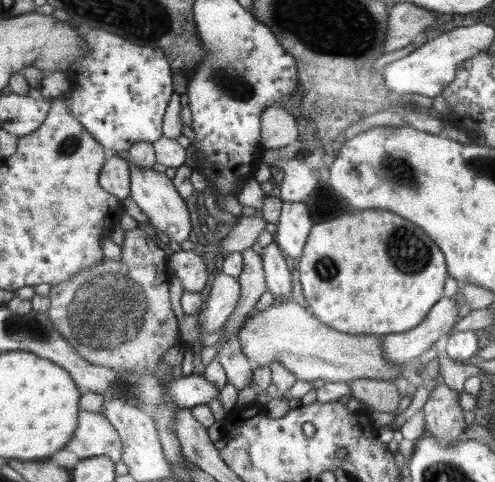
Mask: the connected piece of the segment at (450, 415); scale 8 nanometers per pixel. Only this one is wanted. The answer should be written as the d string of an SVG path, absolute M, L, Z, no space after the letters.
M446 384L438 386L429 396L428 401L424 404L424 416L426 429L432 437L438 442L448 440L448 444L456 443L461 439L467 425L465 424L462 404L460 404L462 394L454 393Z

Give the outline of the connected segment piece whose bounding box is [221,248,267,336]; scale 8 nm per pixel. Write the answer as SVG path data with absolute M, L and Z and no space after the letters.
M252 248L243 250L243 269L238 275L240 297L234 311L228 317L221 336L238 334L248 316L254 311L262 293L267 290L262 257Z

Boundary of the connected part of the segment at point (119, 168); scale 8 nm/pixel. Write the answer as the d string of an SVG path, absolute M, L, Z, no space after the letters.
M111 153L107 155L105 164L100 169L100 186L119 199L130 196L130 166L125 158Z

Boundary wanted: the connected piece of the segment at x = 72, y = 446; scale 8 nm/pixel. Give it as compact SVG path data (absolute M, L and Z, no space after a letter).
M80 409L78 419L78 429L64 450L74 452L79 459L100 455L114 463L122 460L122 442L102 413Z

